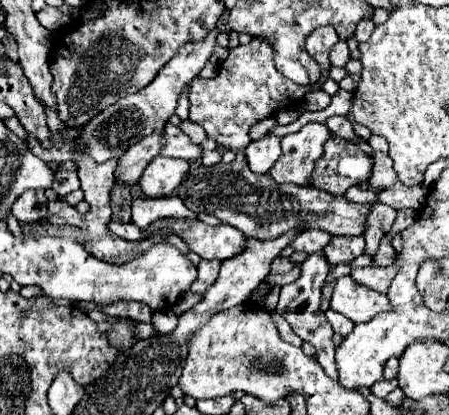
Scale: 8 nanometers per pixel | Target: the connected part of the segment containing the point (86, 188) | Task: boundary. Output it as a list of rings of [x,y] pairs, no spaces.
[[[77,161],[79,163],[79,171],[77,171],[80,180],[81,189],[84,193],[84,199],[89,203],[90,209],[87,213],[79,213],[75,207],[71,207],[65,201],[51,201],[49,203],[49,213],[53,209],[53,217],[49,217],[51,225],[75,225],[81,227],[83,237],[85,237],[85,249],[99,261],[107,261],[107,263],[127,263],[133,261],[135,257],[139,257],[141,253],[145,253],[153,243],[149,243],[149,239],[145,241],[127,241],[121,239],[117,235],[113,235],[109,231],[109,221],[111,221],[111,207],[110,207],[110,192],[115,185],[113,171],[117,161],[105,161],[105,163],[95,163],[91,161]]]

